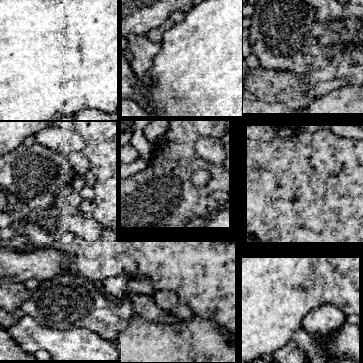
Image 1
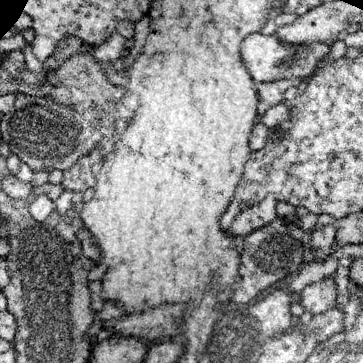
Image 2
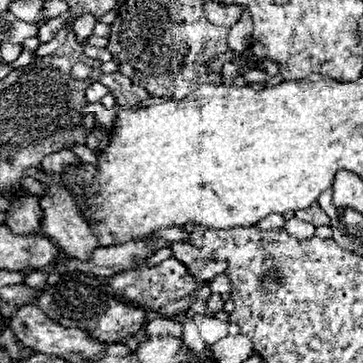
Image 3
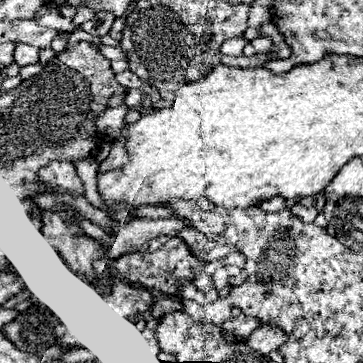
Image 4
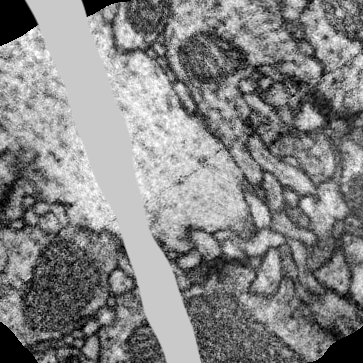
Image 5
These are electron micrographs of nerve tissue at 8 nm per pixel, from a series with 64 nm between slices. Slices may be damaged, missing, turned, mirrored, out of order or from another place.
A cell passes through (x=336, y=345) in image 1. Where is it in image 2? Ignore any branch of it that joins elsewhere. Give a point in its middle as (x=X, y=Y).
(x=325, y=24)

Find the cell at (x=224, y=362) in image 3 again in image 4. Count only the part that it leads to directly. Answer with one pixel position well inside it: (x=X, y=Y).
(x=237, y=328)

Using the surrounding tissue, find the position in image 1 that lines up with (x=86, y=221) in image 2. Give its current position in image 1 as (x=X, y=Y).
(x=210, y=222)

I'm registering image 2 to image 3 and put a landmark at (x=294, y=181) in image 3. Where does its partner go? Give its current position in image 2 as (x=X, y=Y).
(x=230, y=95)

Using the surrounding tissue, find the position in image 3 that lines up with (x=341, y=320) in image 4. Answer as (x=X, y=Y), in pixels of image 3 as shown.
(x=338, y=336)

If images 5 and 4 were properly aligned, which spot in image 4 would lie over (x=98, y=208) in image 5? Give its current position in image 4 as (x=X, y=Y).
(x=216, y=96)

